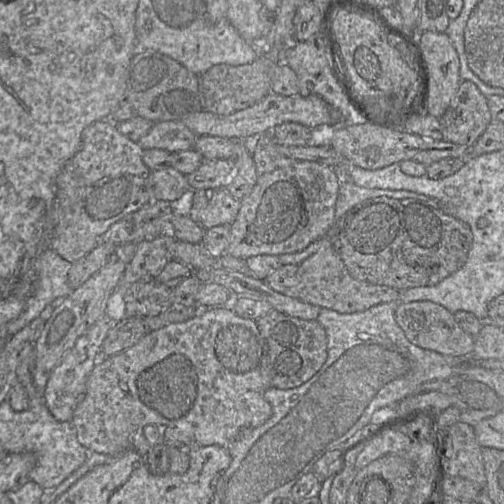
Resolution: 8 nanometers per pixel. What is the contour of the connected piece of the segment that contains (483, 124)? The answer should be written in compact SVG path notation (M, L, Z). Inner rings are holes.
M461 81L445 113L439 118L443 140L472 147L492 120L487 98L471 81Z

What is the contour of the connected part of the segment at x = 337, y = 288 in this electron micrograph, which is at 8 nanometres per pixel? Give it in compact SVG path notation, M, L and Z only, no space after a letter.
M328 236L321 238L321 248L316 253L299 264L281 266L269 275L265 282L274 291L283 295L347 314L362 312L381 303L398 301L400 296L397 289L353 278Z

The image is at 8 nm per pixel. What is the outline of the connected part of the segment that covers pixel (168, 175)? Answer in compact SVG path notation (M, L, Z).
M173 167L151 173L151 191L154 200L172 202L178 200L189 189L186 176Z

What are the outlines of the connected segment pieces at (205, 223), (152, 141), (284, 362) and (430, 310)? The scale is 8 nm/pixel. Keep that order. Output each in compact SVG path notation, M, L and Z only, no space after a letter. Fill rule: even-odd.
M226 188L194 190L189 217L205 230L219 225L231 225L241 202Z
M183 121L154 122L137 142L145 149L162 149L170 153L194 149L197 135Z
M272 310L256 323L268 347L271 387L299 387L311 379L325 363L327 335L317 320L303 320Z
M432 301L400 302L395 319L406 338L414 345L454 358L470 357L474 351L475 337L465 332L454 318L454 313Z

